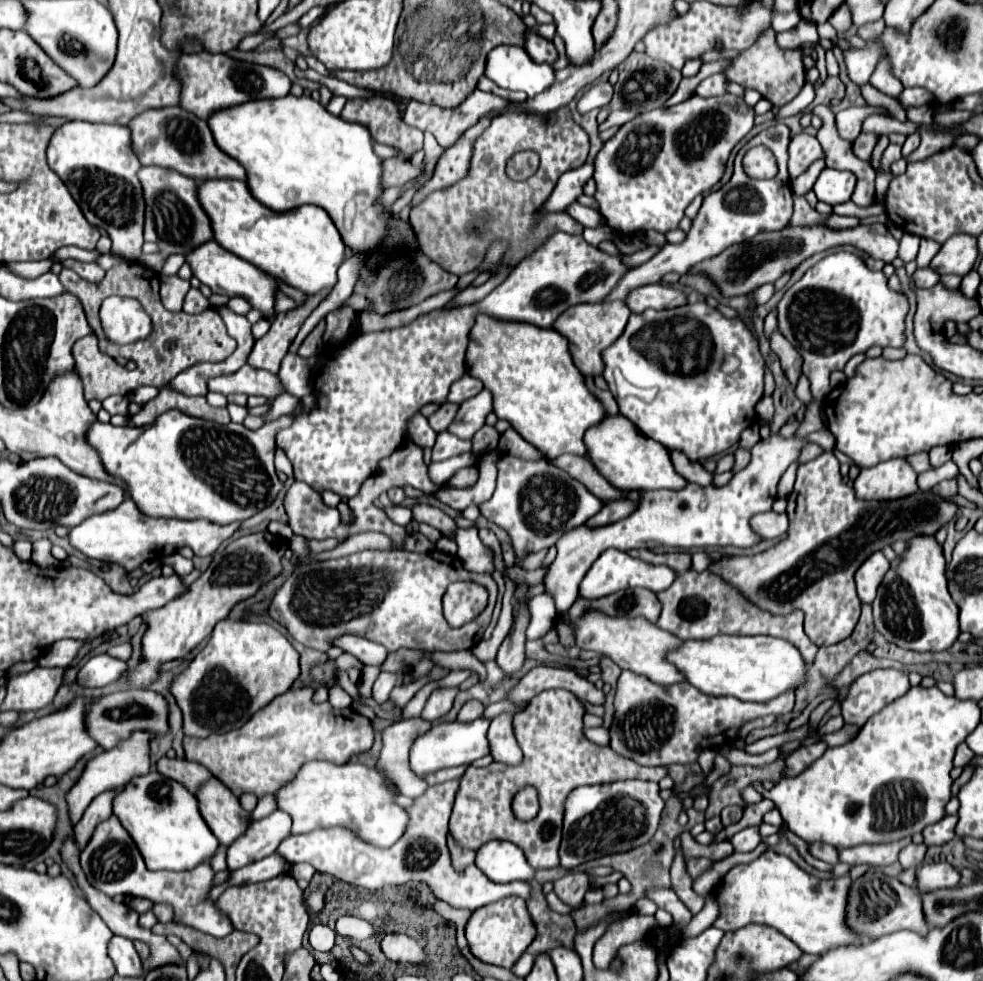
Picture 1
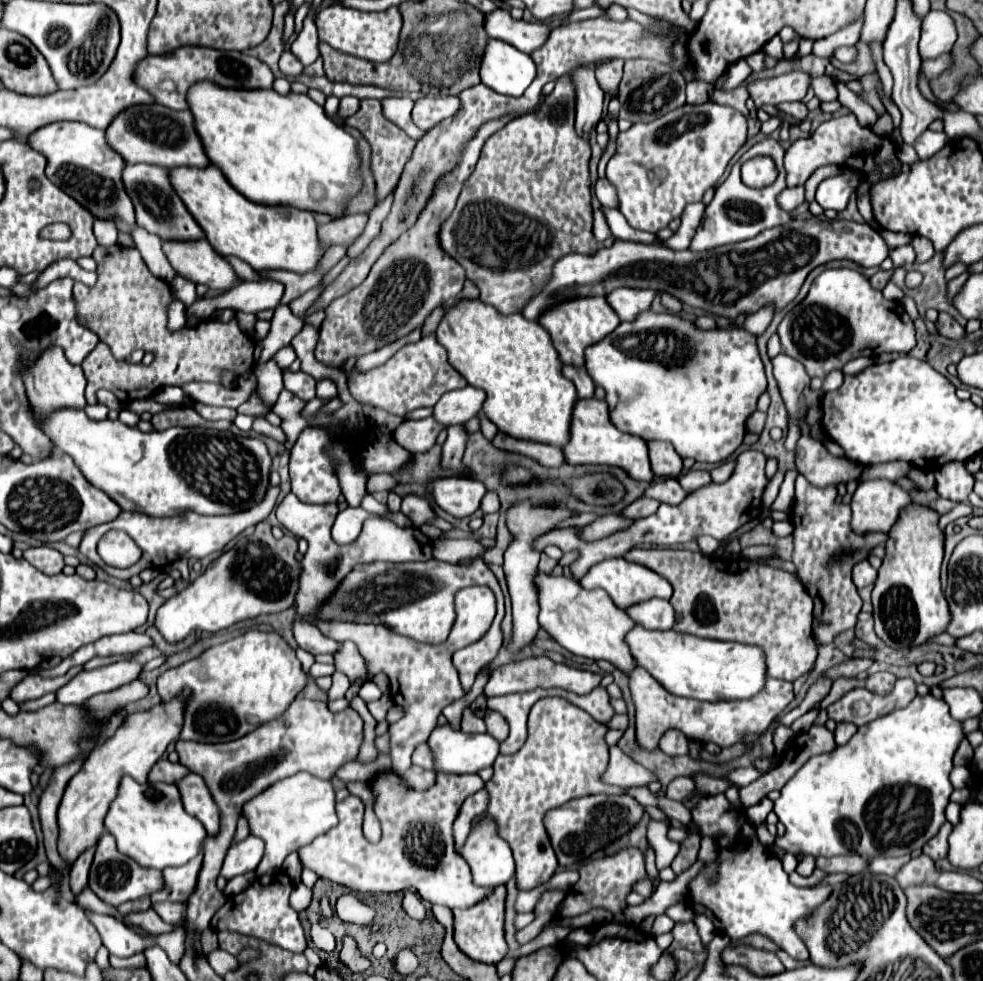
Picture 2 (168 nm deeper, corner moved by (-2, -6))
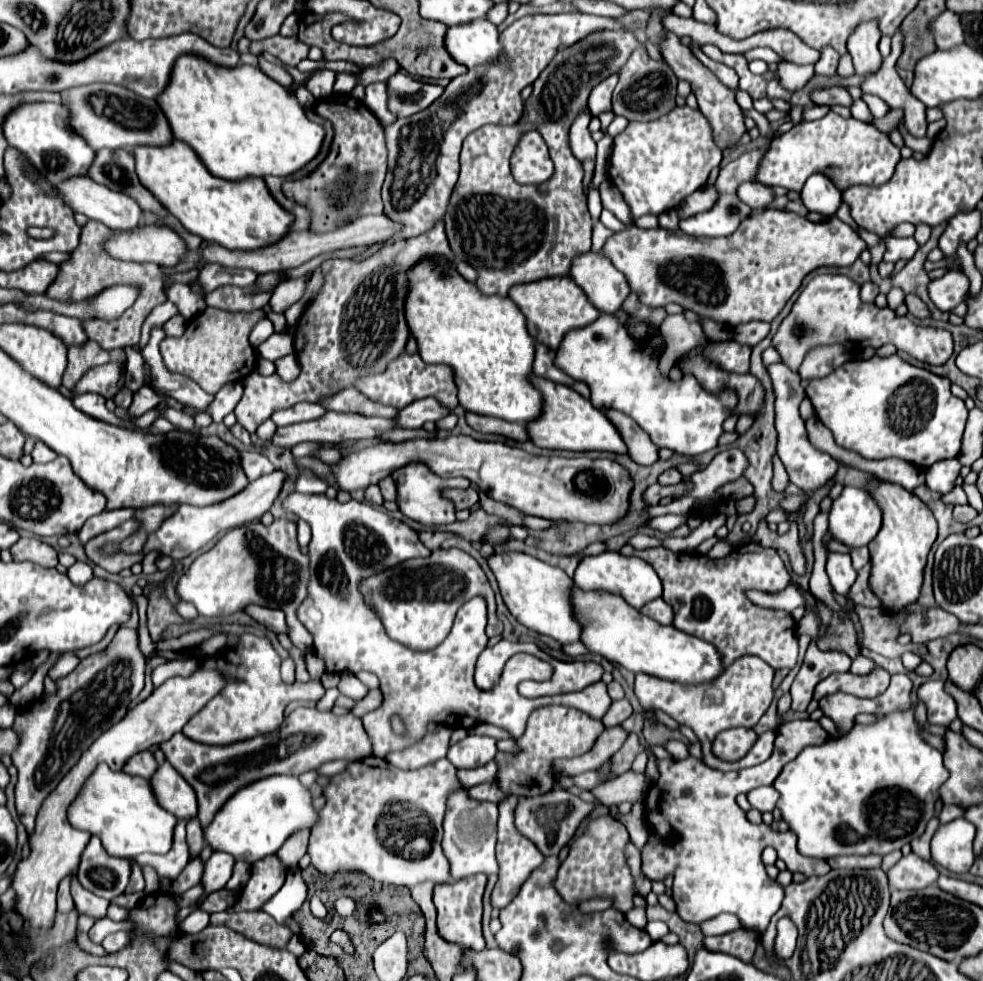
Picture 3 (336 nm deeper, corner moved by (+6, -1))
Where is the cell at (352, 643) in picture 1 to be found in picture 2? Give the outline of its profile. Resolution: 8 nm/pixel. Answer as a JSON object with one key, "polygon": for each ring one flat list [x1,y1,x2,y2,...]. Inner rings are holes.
{"polygon":[[296,620,294,622,294,638,300,648,304,648,310,654,336,654,342,648,342,642,336,642,328,636,324,636,316,626]]}

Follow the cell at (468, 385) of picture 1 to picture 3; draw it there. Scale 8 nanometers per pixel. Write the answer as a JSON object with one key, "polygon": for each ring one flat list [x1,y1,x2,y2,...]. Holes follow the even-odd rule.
{"polygon":[[428,397,428,399,420,399,414,401,410,405,406,405,404,409,398,411,398,415,394,417,394,421,398,423,400,429,420,429,426,421,438,421,442,417,446,417,450,411,446,407,442,407,436,399]]}

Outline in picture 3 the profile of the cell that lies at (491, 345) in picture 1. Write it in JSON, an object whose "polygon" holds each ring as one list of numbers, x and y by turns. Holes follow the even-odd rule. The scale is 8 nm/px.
{"polygon":[[440,255,420,259,408,273,406,293,406,323,410,335,418,343,418,353,426,363,444,363,454,371,454,383,458,387,460,405,466,411,480,415,500,417,512,423,524,423,538,417,542,411,542,395,532,387,528,375,532,373,534,361,534,339,526,333,526,319,510,297,484,295,476,283,466,281,458,271,456,263]]}

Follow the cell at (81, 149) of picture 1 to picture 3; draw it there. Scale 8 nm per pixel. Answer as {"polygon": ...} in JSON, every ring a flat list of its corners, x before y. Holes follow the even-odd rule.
{"polygon":[[34,101,14,107,2,123,2,133,8,145,24,153,50,183,60,183,68,177,86,177,86,167,94,159,94,149,70,131,66,109,60,103]]}

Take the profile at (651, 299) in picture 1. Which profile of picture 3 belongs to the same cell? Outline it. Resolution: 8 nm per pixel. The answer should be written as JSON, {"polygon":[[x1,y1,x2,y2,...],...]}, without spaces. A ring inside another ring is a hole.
{"polygon":[[588,251,576,255,570,277,602,313,616,313,630,293,626,277,602,253]]}

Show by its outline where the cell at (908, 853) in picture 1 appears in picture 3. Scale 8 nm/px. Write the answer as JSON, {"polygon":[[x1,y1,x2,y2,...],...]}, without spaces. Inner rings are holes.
{"polygon":[[910,853,902,857,890,871,888,871,888,883,892,889,924,889,930,887,938,881,940,873,938,869,930,863,920,859,918,855]]}

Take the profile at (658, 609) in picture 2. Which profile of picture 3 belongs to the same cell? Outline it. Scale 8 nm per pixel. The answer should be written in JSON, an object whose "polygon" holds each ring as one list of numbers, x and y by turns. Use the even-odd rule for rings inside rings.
{"polygon":[[654,599,654,601,646,603,640,609,640,613,652,617,654,621,658,621,662,625,672,625,672,621,674,621,674,611,672,611,672,607,664,599]]}

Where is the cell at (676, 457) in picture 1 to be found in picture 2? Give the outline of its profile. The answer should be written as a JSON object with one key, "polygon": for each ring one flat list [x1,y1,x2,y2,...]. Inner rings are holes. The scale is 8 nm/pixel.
{"polygon":[[654,442,654,444,648,444,648,448,650,448,650,462,654,464,656,476,680,476,682,474,684,464,672,444]]}

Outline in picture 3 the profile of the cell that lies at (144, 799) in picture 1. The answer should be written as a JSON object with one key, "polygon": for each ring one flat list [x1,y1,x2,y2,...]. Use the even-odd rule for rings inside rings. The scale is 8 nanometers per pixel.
{"polygon":[[98,765,82,785,74,803,68,807,68,821,76,829,100,837,108,855,134,859,140,853,162,855,170,851,174,823,178,819,156,803,148,779,132,777,124,771,110,771,106,765]]}

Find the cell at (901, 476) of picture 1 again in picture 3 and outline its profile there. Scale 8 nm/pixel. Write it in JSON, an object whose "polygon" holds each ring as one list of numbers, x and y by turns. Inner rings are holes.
{"polygon":[[844,487,840,497,832,501,828,531,850,549,868,545,880,531,880,523,882,513,878,505,860,487]]}

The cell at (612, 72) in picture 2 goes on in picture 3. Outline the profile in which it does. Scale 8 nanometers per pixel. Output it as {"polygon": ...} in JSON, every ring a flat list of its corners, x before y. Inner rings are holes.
{"polygon":[[612,75,610,79,606,79,598,87,594,87,594,91,590,93,590,99,588,99,592,115,598,117,604,111,612,111,610,99,612,99,612,91,614,91,616,83,618,83,618,75]]}

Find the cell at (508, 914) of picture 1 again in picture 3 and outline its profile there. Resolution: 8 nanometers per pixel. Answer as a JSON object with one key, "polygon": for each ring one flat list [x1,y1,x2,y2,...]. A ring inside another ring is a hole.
{"polygon":[[472,875,468,879,460,879,454,883,442,883,434,885,434,905,438,911,438,933,452,941,458,943,466,949,482,951,486,947,484,937,482,937,482,893,486,887,486,875]]}

